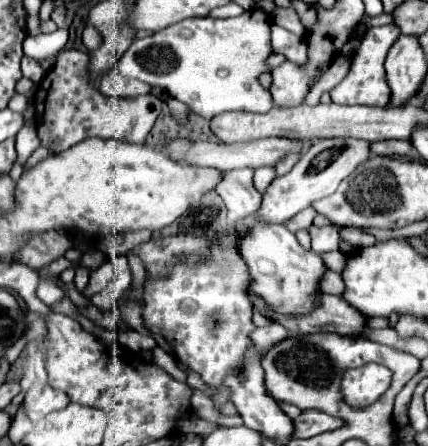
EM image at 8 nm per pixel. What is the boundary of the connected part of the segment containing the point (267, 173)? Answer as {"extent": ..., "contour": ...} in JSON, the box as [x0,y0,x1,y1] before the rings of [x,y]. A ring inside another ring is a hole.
{"extent":[255,167,275,193],"contour":[[[261,167],[261,169],[255,169],[255,187],[263,193],[265,187],[273,181],[275,177],[275,167]]]}

